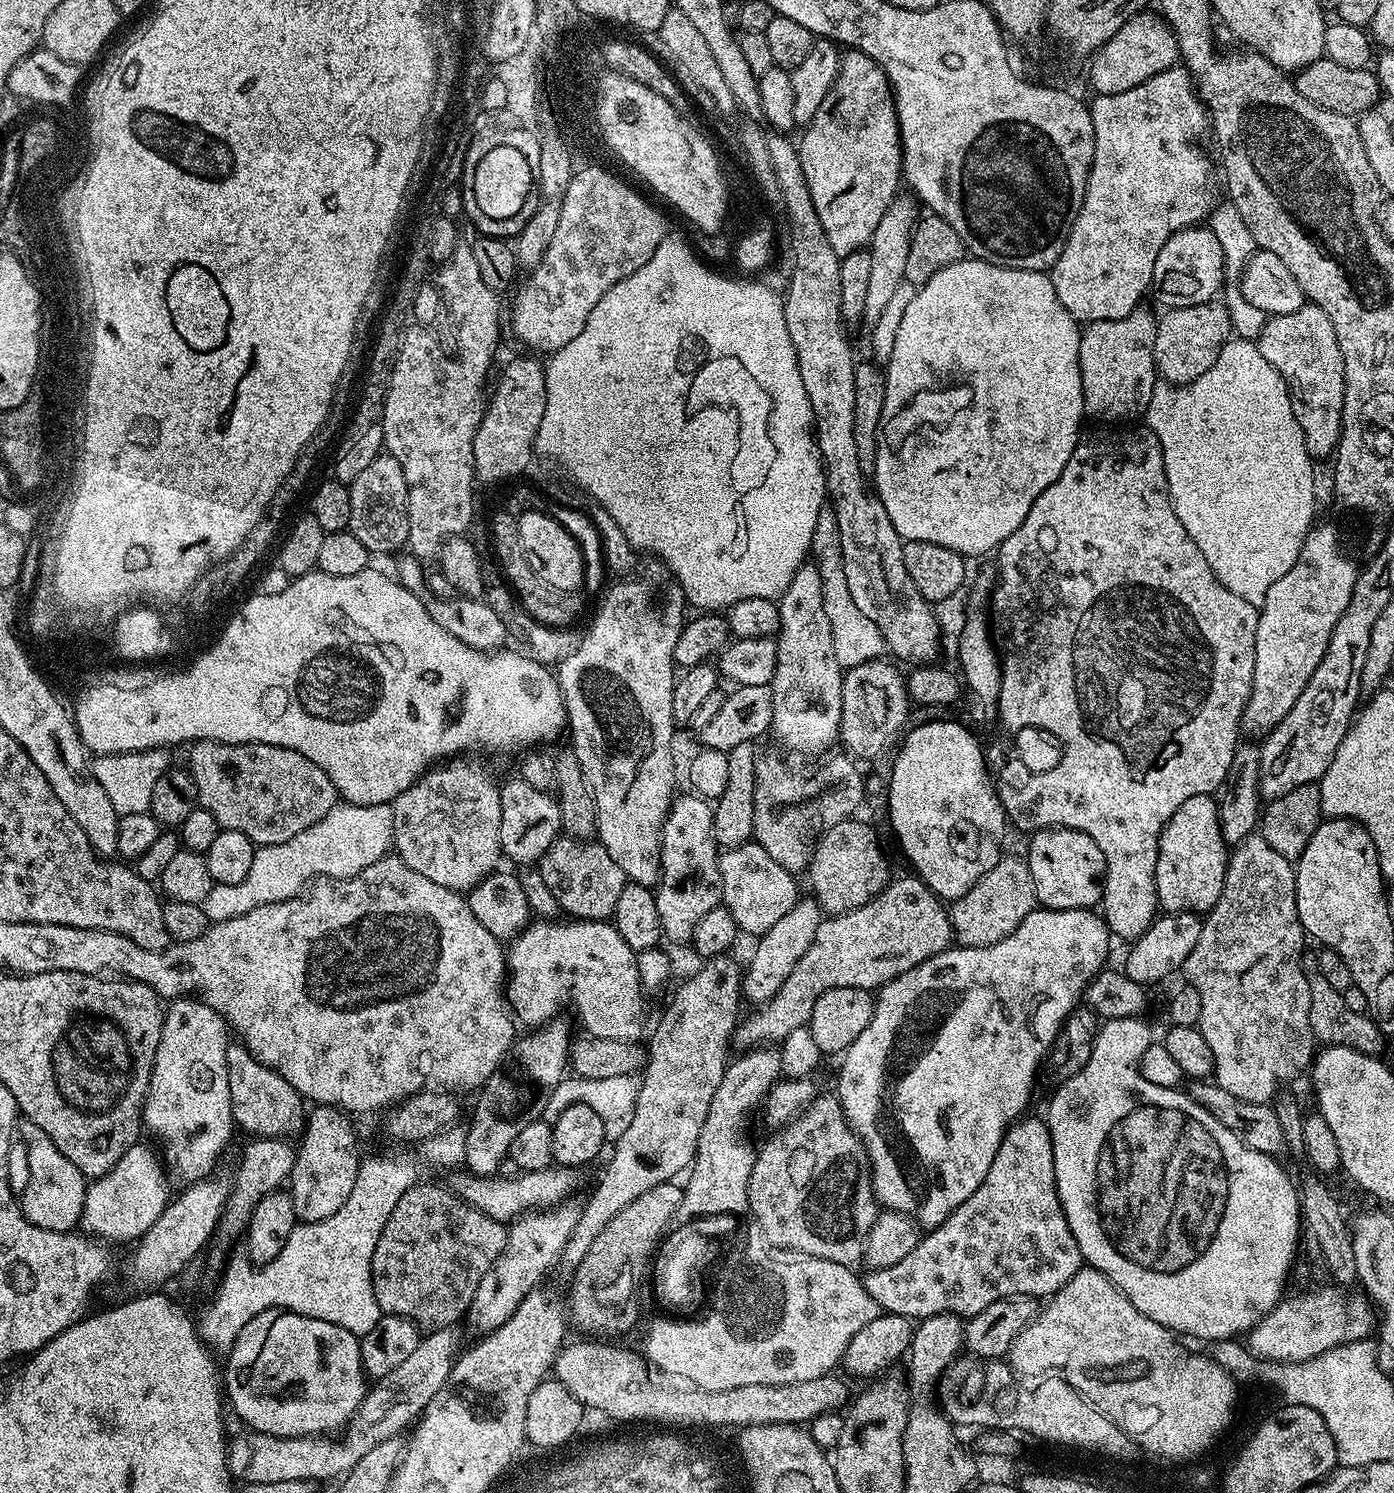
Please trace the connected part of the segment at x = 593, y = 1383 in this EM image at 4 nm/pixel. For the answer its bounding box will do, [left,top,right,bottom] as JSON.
[554,1342,850,1428]

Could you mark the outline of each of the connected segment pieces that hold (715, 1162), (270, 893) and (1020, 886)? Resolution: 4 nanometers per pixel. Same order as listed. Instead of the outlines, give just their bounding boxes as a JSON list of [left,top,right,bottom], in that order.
[[672,1046,781,1224],[202,802,394,924],[951,855,1036,948]]

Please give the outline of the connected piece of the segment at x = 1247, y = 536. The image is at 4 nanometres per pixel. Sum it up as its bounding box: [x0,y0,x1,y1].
[1146,338,1317,606]

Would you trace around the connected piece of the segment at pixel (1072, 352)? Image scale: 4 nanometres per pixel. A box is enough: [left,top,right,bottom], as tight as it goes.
[874,258,1086,558]

